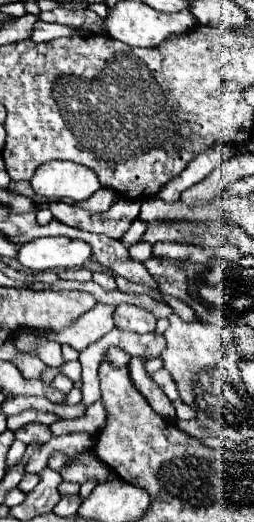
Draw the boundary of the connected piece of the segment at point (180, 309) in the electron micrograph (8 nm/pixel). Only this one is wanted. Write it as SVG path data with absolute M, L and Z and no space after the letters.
M164 296L164 302L168 304L168 306L172 306L174 308L174 312L182 318L182 320L186 320L186 322L192 322L196 316L194 316L194 310L188 306L188 304L184 304L184 302L180 302L178 298L172 298L172 296Z

